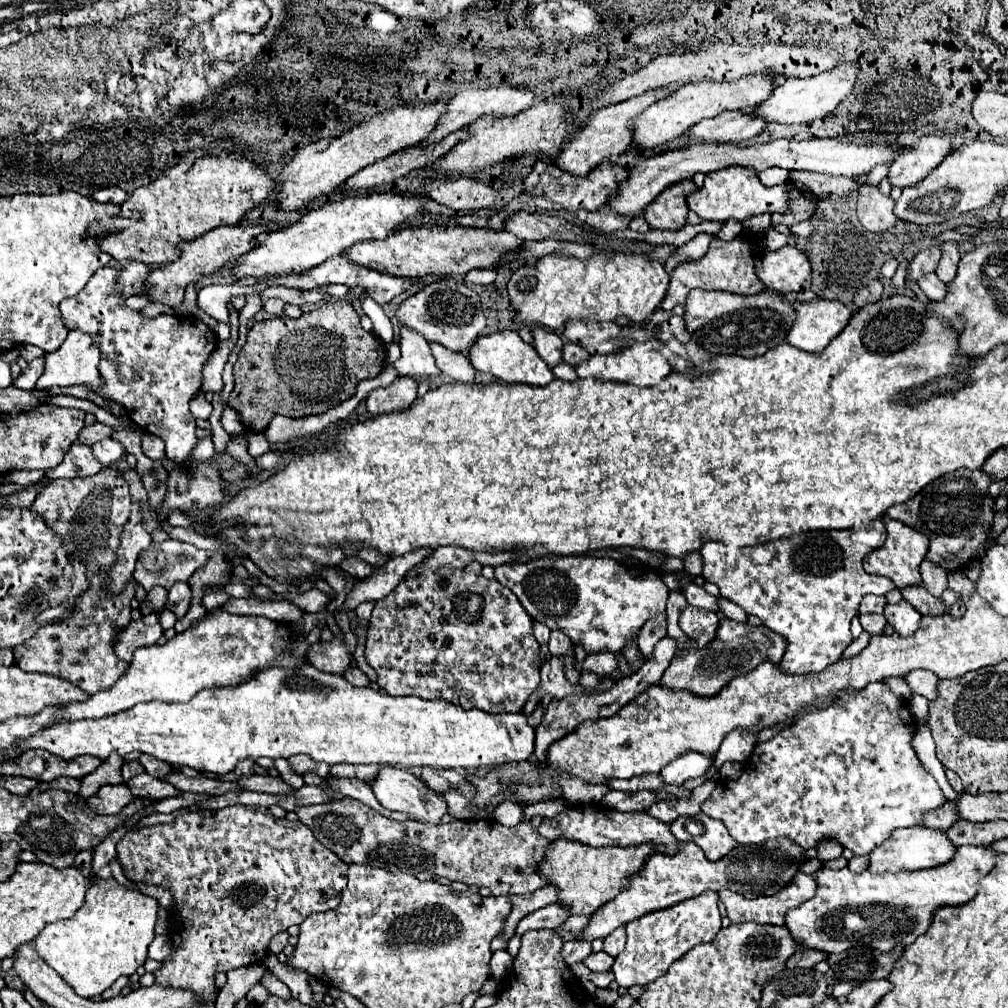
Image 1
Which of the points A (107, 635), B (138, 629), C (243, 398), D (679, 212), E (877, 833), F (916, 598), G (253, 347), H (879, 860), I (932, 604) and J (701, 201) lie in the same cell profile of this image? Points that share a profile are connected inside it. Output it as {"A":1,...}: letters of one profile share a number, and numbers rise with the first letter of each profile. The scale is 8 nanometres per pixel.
{"A":1,"B":2,"C":3,"D":4,"E":5,"F":6,"G":3,"H":7,"I":6,"J":8}

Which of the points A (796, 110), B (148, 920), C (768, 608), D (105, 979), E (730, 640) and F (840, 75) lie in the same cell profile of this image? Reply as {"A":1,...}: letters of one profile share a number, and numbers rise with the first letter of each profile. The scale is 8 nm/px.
{"A":1,"B":2,"C":3,"D":2,"E":4,"F":1}

